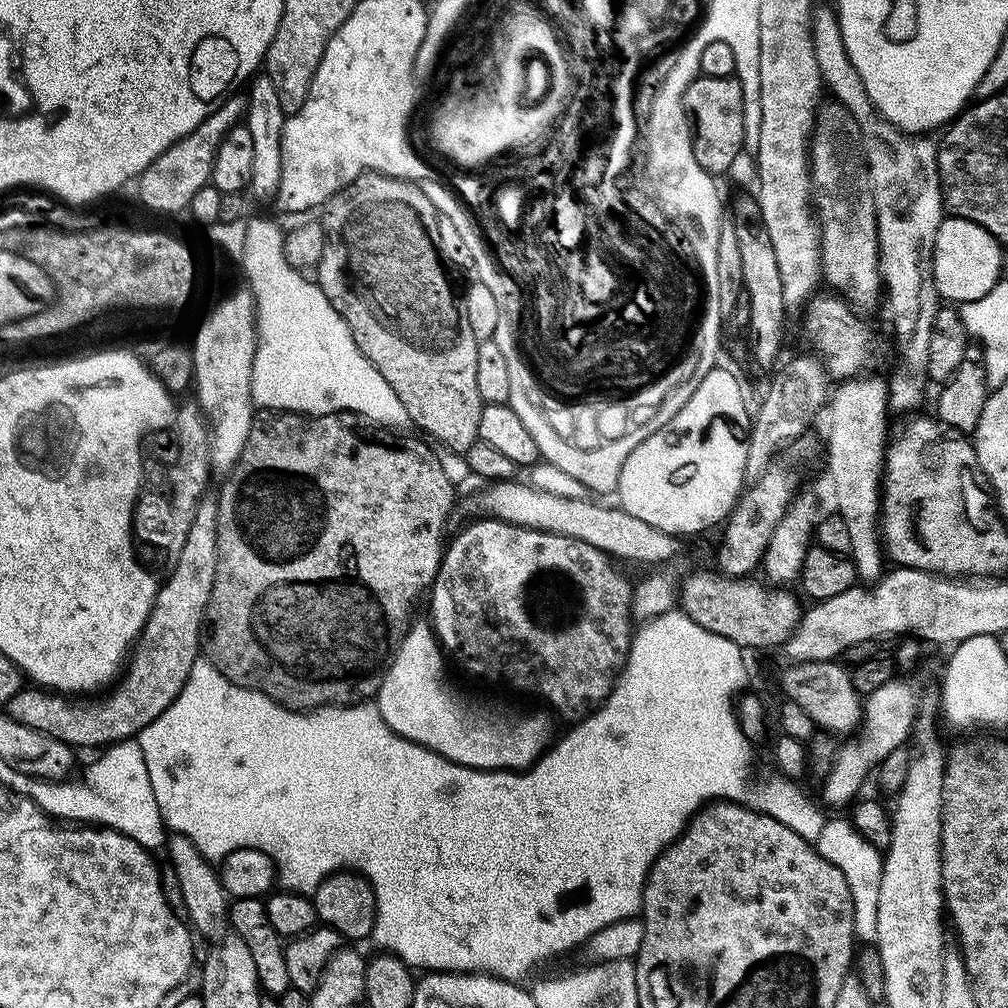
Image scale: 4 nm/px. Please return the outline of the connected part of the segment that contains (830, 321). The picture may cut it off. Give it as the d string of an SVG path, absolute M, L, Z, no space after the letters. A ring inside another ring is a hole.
M813 295L803 309L804 336L812 343L811 351L818 354L825 373L833 381L853 379L865 370L871 369L868 367L872 364L872 332L868 329L867 322L859 320L855 316L857 313L839 295L820 295Z

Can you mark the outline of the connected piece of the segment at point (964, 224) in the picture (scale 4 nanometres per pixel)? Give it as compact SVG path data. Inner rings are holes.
M945 217L934 240L932 265L936 292L950 304L978 301L1001 281L1002 252L1002 245L984 227L968 219Z

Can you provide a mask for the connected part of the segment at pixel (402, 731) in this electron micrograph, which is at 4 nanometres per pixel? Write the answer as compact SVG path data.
M431 623L414 624L405 631L396 657L390 662L380 691L374 697L386 726L394 734L467 768L523 770L532 767L553 743L553 717L540 712L529 716L499 716L479 708L472 700L463 700L448 681L448 672L444 669L446 656Z

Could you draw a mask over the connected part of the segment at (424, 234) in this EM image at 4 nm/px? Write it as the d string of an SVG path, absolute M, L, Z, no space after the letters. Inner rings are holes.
M364 172L358 178L350 181L342 190L338 190L323 204L318 219L321 226L324 227L326 246L322 250L320 263L314 269L314 279L326 294L330 306L334 306L334 310L338 310L338 314L346 322L358 350L372 363L374 370L378 370L378 374L382 374L382 378L386 378L386 382L390 382L390 390L394 390L394 394L398 394L398 402L402 402L402 406L406 406L409 421L413 425L416 423L425 432L421 432L425 437L431 438L437 445L445 444L443 447L449 452L467 453L469 446L478 438L478 418L485 405L478 394L475 372L478 342L470 330L470 321L466 318L463 299L457 293L456 296L452 293L452 284L448 281L447 274L444 273L446 264L438 247L438 213L434 210L430 198L426 198L426 194L422 194L419 183L411 180L399 180L393 176L383 176L380 172Z

